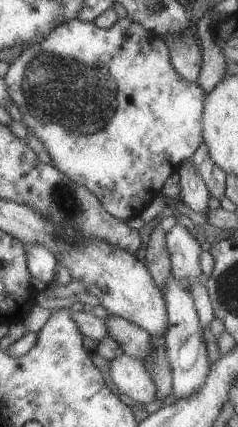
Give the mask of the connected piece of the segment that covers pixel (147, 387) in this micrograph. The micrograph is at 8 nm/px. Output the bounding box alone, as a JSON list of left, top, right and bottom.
[108,354,155,404]

